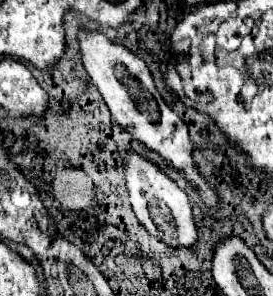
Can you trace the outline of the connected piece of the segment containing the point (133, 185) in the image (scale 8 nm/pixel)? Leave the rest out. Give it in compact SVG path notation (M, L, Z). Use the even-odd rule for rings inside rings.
M127 150L125 152L125 186L129 192L129 200L133 206L133 212L137 216L137 220L159 240L163 240L167 246L171 248L179 248L179 246L195 246L197 242L197 228L193 222L193 214L191 214L191 202L189 196L153 162L149 162L145 156ZM153 202L159 202L165 206L165 210L169 212L167 216L153 216L153 212L149 210Z

